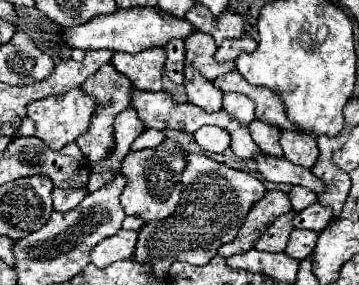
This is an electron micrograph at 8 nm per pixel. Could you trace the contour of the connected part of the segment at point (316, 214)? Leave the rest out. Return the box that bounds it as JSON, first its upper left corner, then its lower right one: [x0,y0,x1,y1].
[293,205,331,231]

